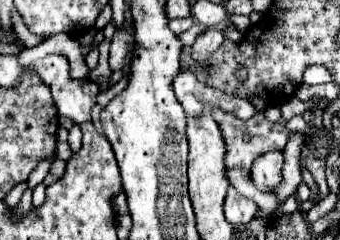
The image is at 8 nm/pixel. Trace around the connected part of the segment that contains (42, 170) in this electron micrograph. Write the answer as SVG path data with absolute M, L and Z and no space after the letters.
M55 155L48 159L41 160L35 170L30 174L27 180L28 188L34 189L36 185L43 182L46 175L49 173Z

